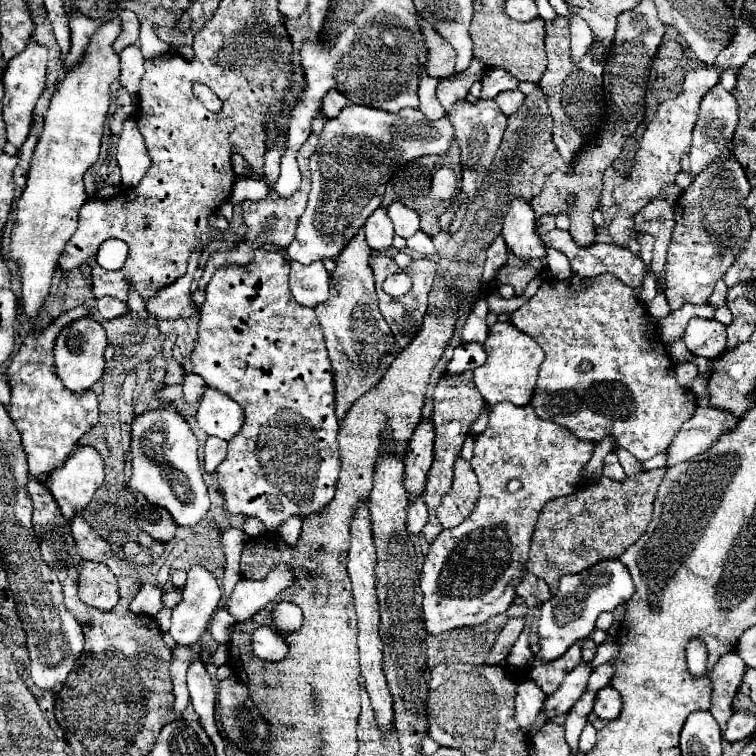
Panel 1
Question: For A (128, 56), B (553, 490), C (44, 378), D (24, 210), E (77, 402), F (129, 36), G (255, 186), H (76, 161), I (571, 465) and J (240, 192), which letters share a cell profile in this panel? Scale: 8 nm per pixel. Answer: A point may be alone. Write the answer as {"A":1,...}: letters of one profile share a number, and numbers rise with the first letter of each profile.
{"A":1,"B":2,"C":3,"D":4,"E":3,"F":5,"G":6,"H":4,"I":2,"J":6}

